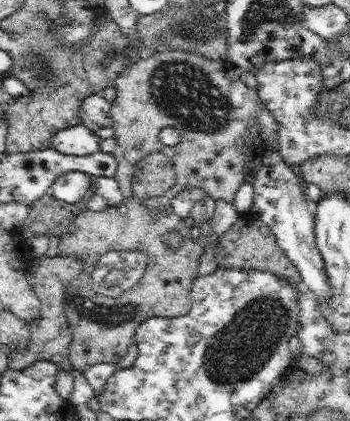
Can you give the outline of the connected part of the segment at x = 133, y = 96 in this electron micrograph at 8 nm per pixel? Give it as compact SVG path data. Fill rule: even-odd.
M162 49L161 51L156 51L153 55L150 56L149 59L145 63L137 63L131 67L125 68L116 78L113 83L116 89L116 98L112 103L112 107L110 110L110 118L112 119L112 126L114 129L114 138L115 138L115 149L113 151L113 155L118 163L118 168L116 169L116 174L114 178L117 180L119 184L121 193L124 197L132 197L133 193L133 175L135 175L135 171L145 171L145 173L149 173L149 169L143 169L143 167L147 167L147 165L141 165L141 161L147 157L147 155L151 155L151 153L163 153L169 161L171 161L171 167L173 167L173 171L175 172L175 180L176 183L173 187L169 188L162 196L154 196L151 198L147 198L143 201L143 204L149 209L155 212L166 212L168 209L171 209L171 199L178 195L179 191L185 189L185 187L200 187L204 191L204 195L209 195L217 201L218 199L223 199L228 201L229 203L234 203L235 193L237 193L237 189L241 187L241 183L246 181L246 173L245 173L245 163L247 163L248 159L248 145L246 144L246 139L250 134L249 128L254 128L255 124L258 124L257 116L259 115L259 109L261 109L261 100L258 94L258 90L248 87L242 80L240 76L240 71L235 67L228 63L223 63L219 61L213 61L204 55L201 55L195 51L188 50L177 50L177 49ZM165 127L175 127L175 129L180 130L181 141L175 146L167 146L161 142L159 139L159 133L161 133L161 129L165 129Z

